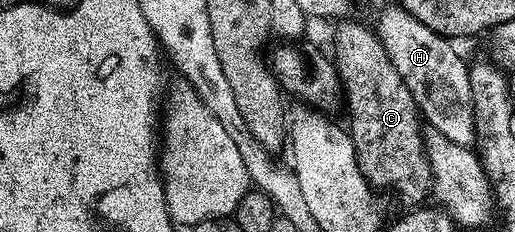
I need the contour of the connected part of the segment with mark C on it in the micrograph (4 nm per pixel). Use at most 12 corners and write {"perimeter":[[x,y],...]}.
{"perimeter":[[338,20],[331,60],[357,166],[430,196],[423,118],[376,32]]}

